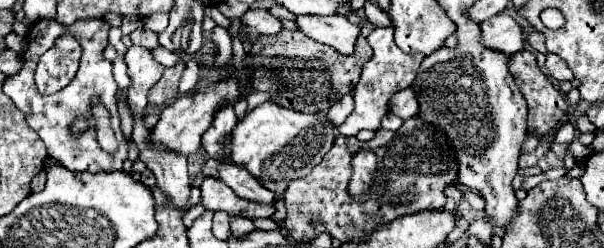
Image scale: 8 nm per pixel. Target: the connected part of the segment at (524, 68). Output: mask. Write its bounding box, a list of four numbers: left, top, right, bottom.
[508,50,568,138]

